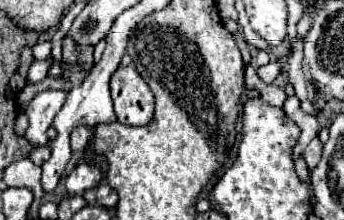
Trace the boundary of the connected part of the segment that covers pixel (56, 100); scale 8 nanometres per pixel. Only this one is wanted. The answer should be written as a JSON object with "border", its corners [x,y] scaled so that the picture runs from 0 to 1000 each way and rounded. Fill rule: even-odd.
{"border":[[[125,414],[125,423],[108,423],[96,459],[78,477],[73,514],[84,523],[84,586],[73,623],[96,650],[96,668],[137,650],[125,641],[125,623],[137,614],[137,586],[148,577],[172,495],[183,486],[183,459],[195,459],[195,423]]]}

